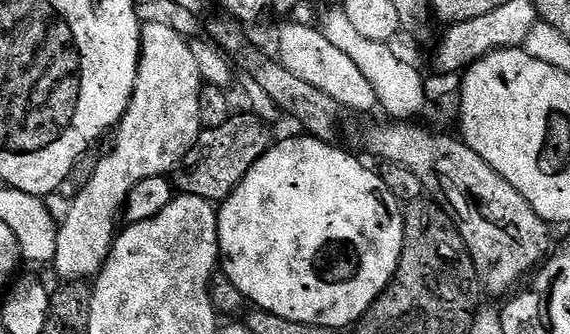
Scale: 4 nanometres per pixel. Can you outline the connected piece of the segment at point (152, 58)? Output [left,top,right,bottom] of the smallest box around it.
[52,21,204,282]

